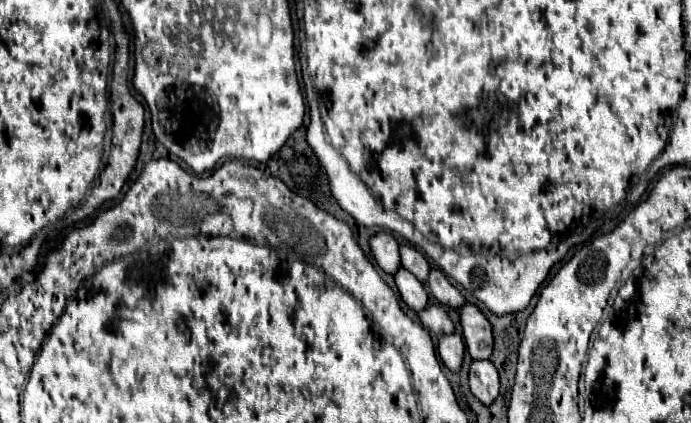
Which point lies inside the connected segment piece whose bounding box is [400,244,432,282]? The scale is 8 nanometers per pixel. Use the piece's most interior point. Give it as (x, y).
(415, 261)

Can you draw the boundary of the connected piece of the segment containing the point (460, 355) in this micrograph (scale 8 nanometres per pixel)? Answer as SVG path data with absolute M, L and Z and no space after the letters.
M448 334L448 336L440 338L438 352L448 370L452 370L452 372L460 370L462 360L464 360L464 342L458 334Z

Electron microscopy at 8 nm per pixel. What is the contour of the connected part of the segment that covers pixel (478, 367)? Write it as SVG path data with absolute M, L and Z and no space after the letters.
M476 360L470 366L470 390L484 404L490 406L500 394L500 376L490 360Z

